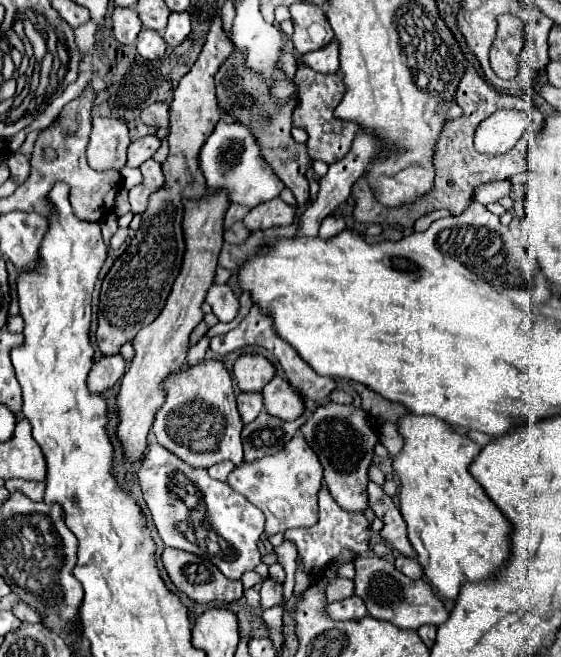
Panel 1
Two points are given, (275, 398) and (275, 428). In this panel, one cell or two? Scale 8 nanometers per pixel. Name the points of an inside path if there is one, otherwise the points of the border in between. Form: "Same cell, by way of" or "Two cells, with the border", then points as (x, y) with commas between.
Two cells, with the border (264, 410), (267, 411), (269, 415), (273, 415), (273, 417), (278, 417), (283, 421), (296, 421), (299, 417), (305, 416)

